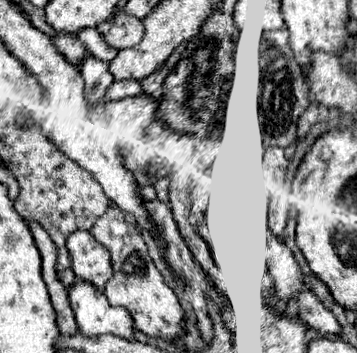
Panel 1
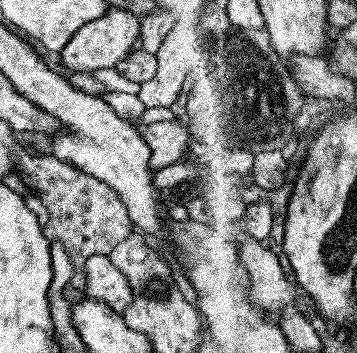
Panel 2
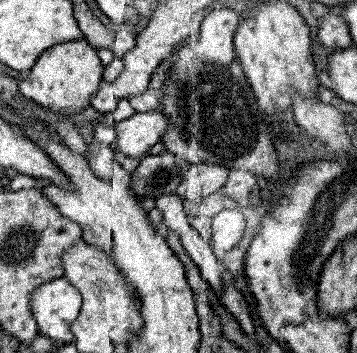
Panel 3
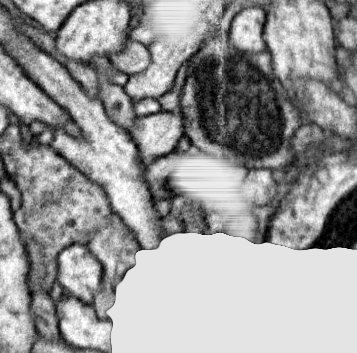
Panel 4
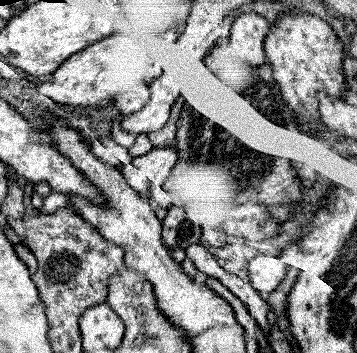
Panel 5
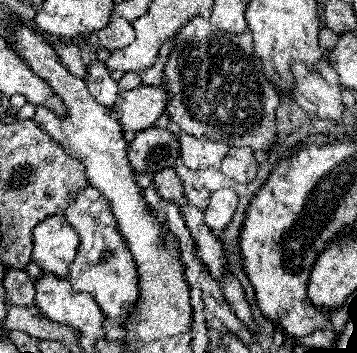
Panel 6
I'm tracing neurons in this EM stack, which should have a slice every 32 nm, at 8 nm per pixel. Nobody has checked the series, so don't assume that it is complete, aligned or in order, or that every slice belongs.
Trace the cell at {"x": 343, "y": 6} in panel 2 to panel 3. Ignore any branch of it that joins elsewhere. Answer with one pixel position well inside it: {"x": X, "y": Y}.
{"x": 335, "y": 34}

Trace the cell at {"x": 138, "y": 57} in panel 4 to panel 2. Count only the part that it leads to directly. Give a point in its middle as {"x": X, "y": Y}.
{"x": 140, "y": 68}

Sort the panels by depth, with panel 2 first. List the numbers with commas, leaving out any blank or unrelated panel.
2, 1, 4, 6, 5, 3

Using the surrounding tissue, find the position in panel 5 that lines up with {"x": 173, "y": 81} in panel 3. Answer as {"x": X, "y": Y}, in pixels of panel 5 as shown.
{"x": 190, "y": 112}

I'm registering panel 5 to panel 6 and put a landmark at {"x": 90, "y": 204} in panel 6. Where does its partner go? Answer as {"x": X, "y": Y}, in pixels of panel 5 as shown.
{"x": 133, "y": 292}

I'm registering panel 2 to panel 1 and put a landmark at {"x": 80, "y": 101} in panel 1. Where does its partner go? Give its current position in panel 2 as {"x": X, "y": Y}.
{"x": 119, "y": 123}

